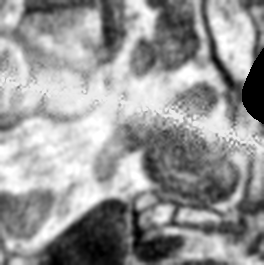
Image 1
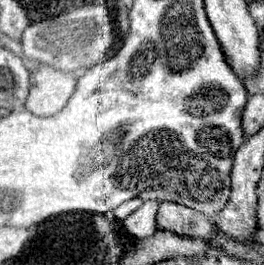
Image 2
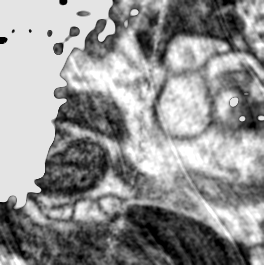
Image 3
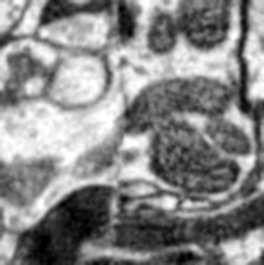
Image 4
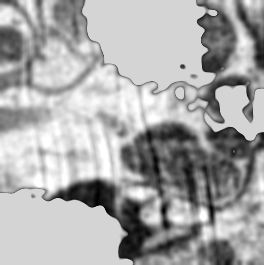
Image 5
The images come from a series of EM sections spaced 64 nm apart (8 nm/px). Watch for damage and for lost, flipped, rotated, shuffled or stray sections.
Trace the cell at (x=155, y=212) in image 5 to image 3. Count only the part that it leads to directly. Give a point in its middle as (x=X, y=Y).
(x=87, y=212)

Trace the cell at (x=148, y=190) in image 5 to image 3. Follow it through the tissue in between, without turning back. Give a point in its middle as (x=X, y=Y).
(x=109, y=203)

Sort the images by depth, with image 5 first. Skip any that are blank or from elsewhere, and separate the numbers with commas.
5, 2, 1, 4, 3

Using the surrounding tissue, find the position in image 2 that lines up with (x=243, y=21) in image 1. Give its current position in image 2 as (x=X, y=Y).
(x=247, y=31)

